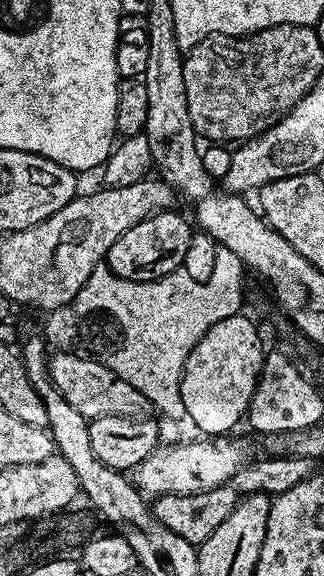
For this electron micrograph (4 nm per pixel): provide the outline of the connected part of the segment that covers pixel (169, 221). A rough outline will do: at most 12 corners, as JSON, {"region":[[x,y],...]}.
{"region":[[177,210],[111,242],[116,276],[151,282],[178,271],[195,235]]}

